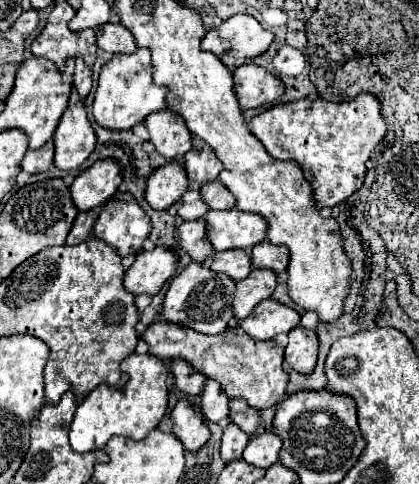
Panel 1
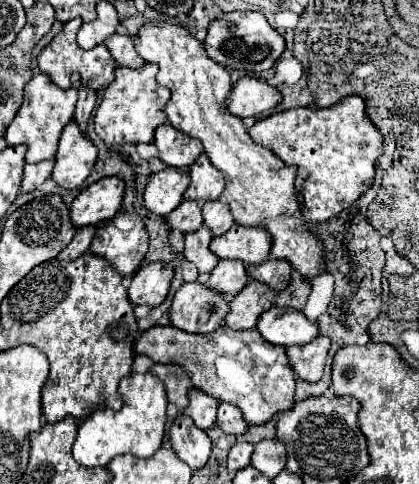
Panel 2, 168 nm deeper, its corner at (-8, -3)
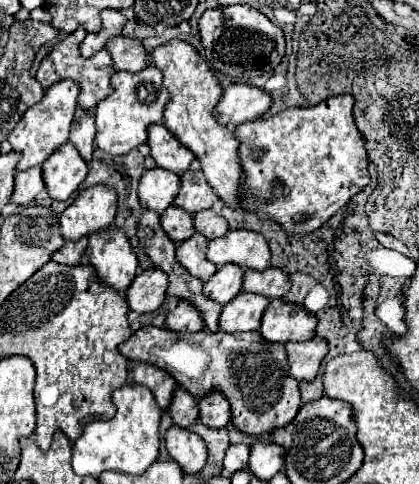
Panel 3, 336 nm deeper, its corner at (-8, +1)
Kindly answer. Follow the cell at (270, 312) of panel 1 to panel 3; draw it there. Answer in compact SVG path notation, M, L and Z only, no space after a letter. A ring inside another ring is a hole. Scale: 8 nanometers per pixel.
M270 301L260 323L260 333L270 343L308 341L314 337L316 315L308 313L302 305Z

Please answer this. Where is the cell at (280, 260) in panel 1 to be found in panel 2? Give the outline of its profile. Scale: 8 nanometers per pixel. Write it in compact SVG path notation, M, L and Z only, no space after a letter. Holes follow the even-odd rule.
M268 259L260 265L248 265L248 275L252 279L268 283L276 291L282 291L288 287L290 273L292 273L292 267L284 259Z

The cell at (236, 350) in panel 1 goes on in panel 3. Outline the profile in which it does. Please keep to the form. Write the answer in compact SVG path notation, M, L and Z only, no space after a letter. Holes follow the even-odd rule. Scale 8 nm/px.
M146 325L132 333L118 351L130 361L142 361L132 369L134 383L148 387L162 411L168 407L168 399L172 399L176 383L184 391L192 393L192 397L202 397L212 389L220 389L232 405L232 425L246 435L262 435L288 425L300 407L298 381L290 377L284 345L264 341L258 331L172 333L164 327Z

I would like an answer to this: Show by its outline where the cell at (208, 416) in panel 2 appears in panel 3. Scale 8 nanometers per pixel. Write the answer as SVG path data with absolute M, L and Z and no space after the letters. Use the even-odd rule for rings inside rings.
M176 389L168 407L168 415L172 417L174 425L182 429L190 429L198 421L196 399L190 393L184 393L184 389Z

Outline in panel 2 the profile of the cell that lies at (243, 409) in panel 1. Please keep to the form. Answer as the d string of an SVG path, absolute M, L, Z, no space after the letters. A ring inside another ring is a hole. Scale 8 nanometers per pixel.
M222 403L218 409L218 423L216 423L222 431L232 433L232 435L246 435L248 431L248 423L244 421L240 409L232 403Z

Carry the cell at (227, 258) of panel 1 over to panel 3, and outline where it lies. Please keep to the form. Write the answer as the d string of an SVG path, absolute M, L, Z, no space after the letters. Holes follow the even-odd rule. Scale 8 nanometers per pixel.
M224 265L204 283L202 293L208 299L226 305L242 291L242 275L244 269L240 269L238 265Z

